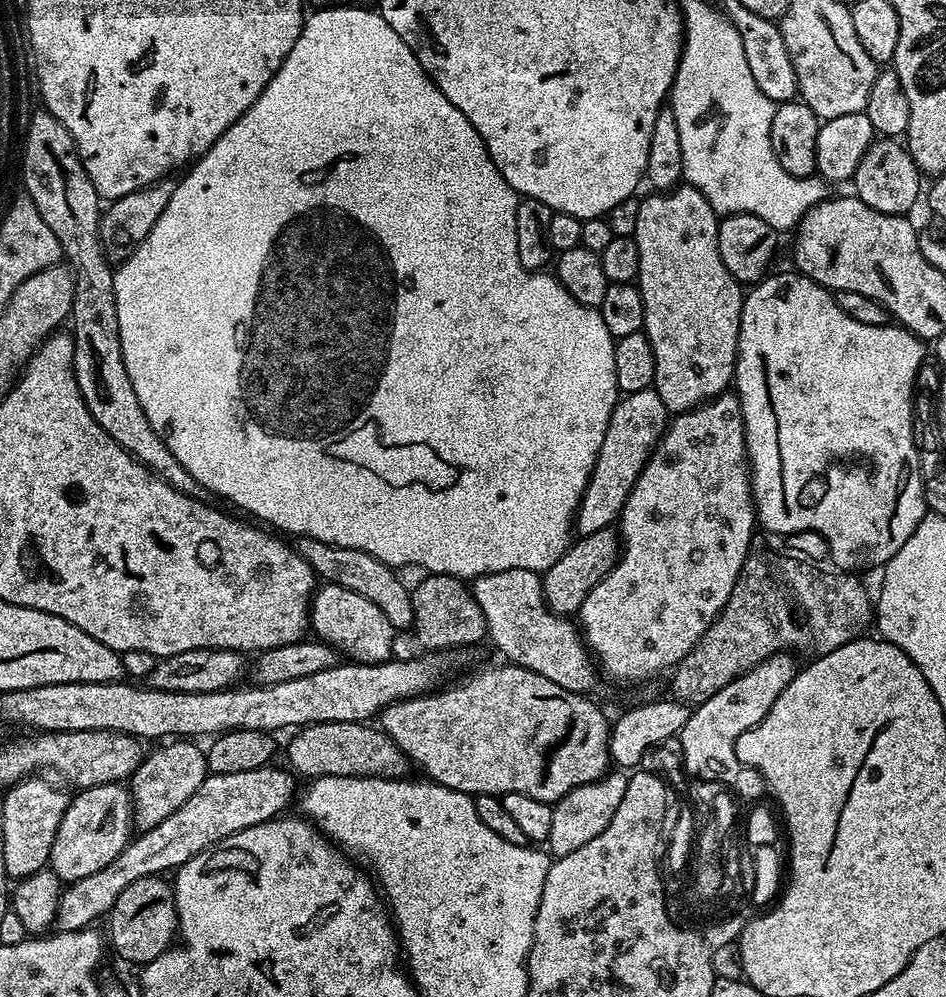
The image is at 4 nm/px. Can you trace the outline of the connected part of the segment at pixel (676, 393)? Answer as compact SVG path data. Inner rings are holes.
M684 182L671 190L660 190L652 195L656 196L643 197L640 200L638 226L634 237L638 246L638 270L640 271L638 287L644 303L644 327L642 331L648 337L650 346L654 350L654 387L658 398L662 398L669 413L679 414L690 412L693 408L698 408L701 404L706 404L714 397L725 395L729 391L736 374L736 347L738 346L740 315L746 292L739 282L732 277L730 270L726 270L726 265L722 262L722 254L718 254L718 226L720 225L718 213L712 209L710 202L706 202L706 198L702 198L699 190Z

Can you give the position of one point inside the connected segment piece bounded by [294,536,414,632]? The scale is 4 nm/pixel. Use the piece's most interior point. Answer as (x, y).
(355, 570)

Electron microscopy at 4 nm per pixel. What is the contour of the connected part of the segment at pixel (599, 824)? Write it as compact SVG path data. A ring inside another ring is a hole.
M612 770L605 774L601 780L578 786L570 790L560 800L552 805L552 821L550 834L546 841L553 857L559 858L586 846L590 838L598 838L606 826L610 826L610 818L614 818L614 810L618 810L618 802L626 794L628 776L623 771ZM552 847L552 848L551 848Z

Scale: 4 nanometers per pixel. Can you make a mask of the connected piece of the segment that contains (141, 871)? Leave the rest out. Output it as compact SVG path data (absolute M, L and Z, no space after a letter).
M272 767L242 770L242 774L208 775L202 786L198 786L198 790L194 790L194 794L190 794L190 798L186 798L186 802L170 814L170 818L162 818L158 826L143 829L140 837L137 835L129 839L122 854L118 854L110 866L102 866L102 870L90 874L90 878L71 881L61 891L55 927L62 932L81 932L84 928L92 928L99 916L100 919L107 917L112 911L114 902L118 902L118 894L122 894L130 882L179 870L187 860L199 852L208 851L219 840L238 834L238 830L279 817L283 813L280 811L291 802L292 795L293 800L297 795L298 780L287 767Z

